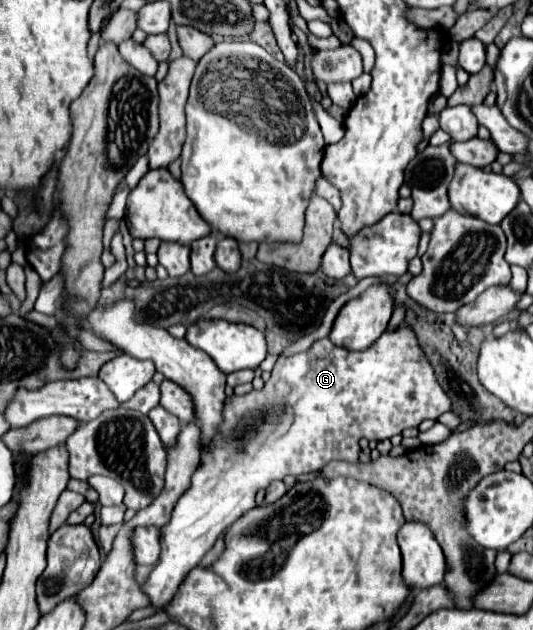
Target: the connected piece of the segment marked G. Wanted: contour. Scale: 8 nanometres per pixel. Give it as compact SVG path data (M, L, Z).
M401 322L395 330L385 330L383 336L375 344L371 344L371 348L365 348L365 350L359 350L359 352L335 346L329 338L321 338L321 340L313 342L313 346L307 352L299 352L299 354L293 354L289 358L279 356L279 360L273 366L271 378L265 382L263 390L251 390L245 396L233 396L233 400L229 404L225 404L225 408L223 408L223 422L219 426L219 432L213 438L213 442L209 444L209 448L201 454L201 464L199 464L199 468L195 470L195 474L191 478L191 488L179 498L179 502L177 502L177 506L175 506L175 510L171 514L171 522L161 530L161 558L155 564L153 572L149 574L147 582L143 584L143 590L151 598L151 604L153 606L165 606L175 596L175 592L179 590L181 580L201 562L201 558L205 556L205 552L209 552L213 548L217 536L221 532L225 532L239 516L243 516L245 512L249 512L251 508L255 508L255 494L257 494L257 490L267 488L273 480L283 480L289 474L291 476L301 476L301 474L309 474L309 472L319 472L331 460L345 460L345 462L355 464L357 458L359 458L359 440L361 438L367 438L367 440L385 440L385 438L391 438L395 434L401 434L405 428L419 426L423 420L437 420L445 412L451 412L451 400L443 392L443 388L439 386L439 382L435 378L435 372L433 372L433 368L431 368L425 352L421 350L419 340L417 340L413 328L409 328L405 322Z

